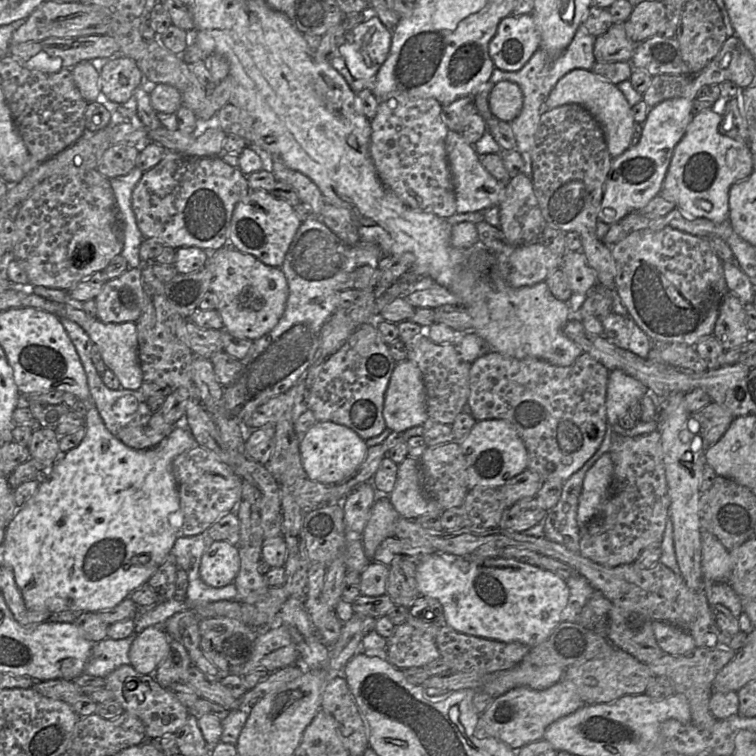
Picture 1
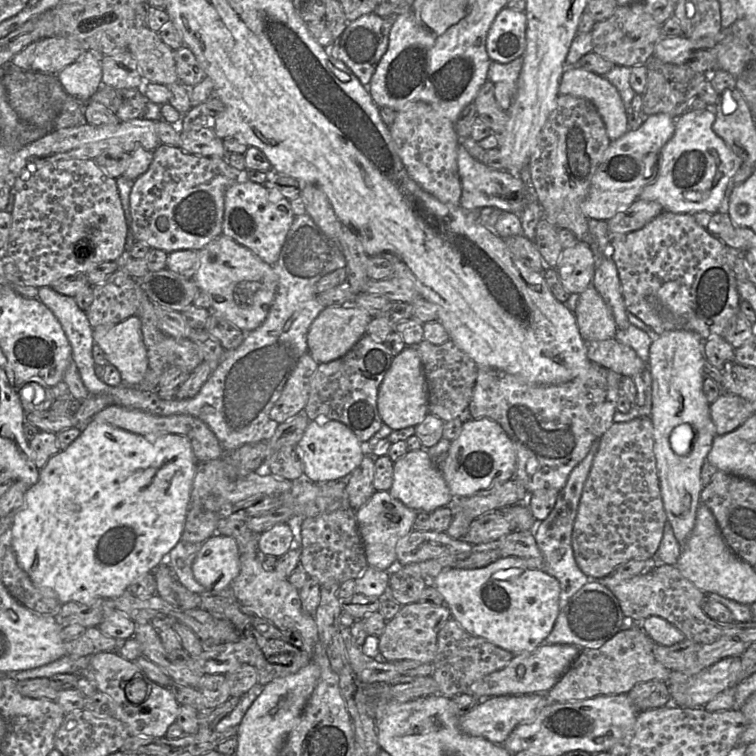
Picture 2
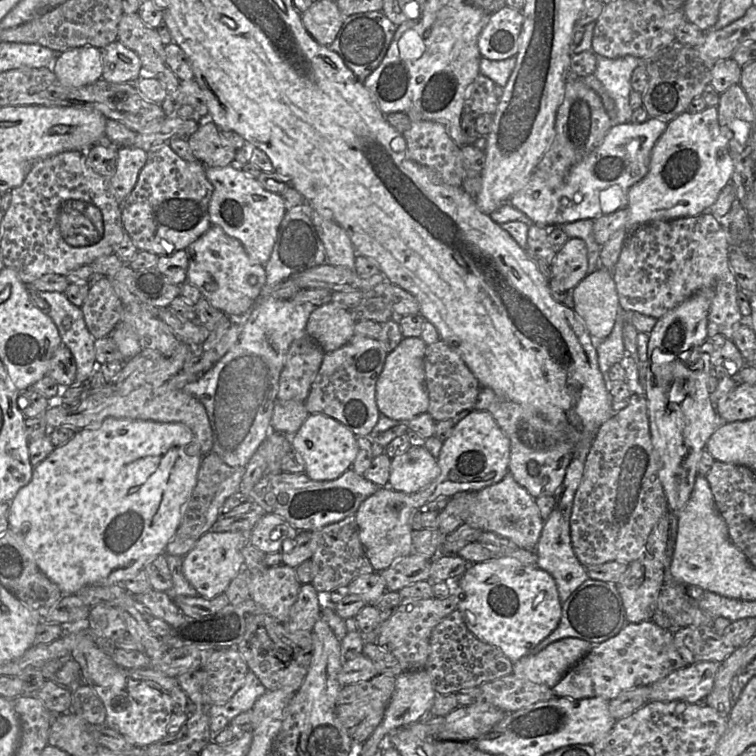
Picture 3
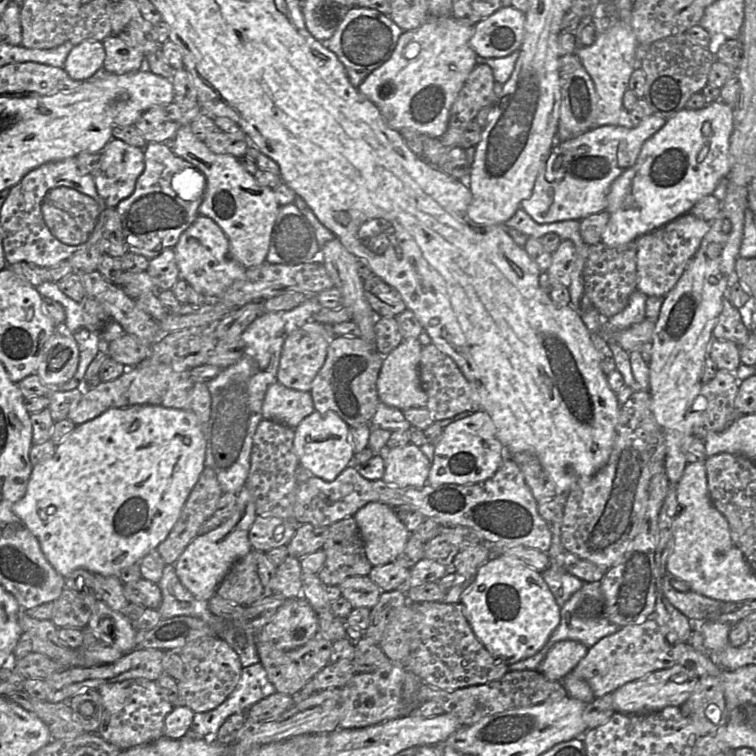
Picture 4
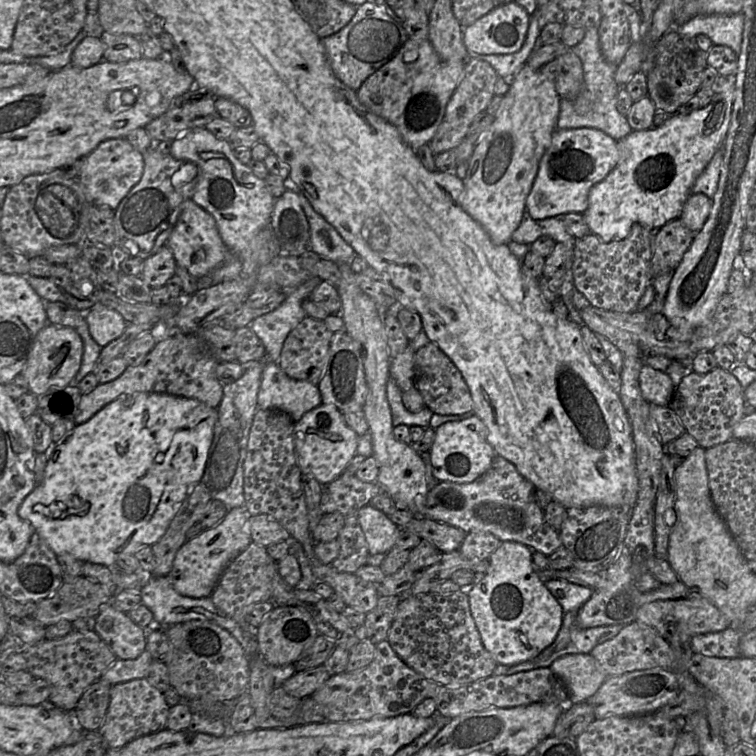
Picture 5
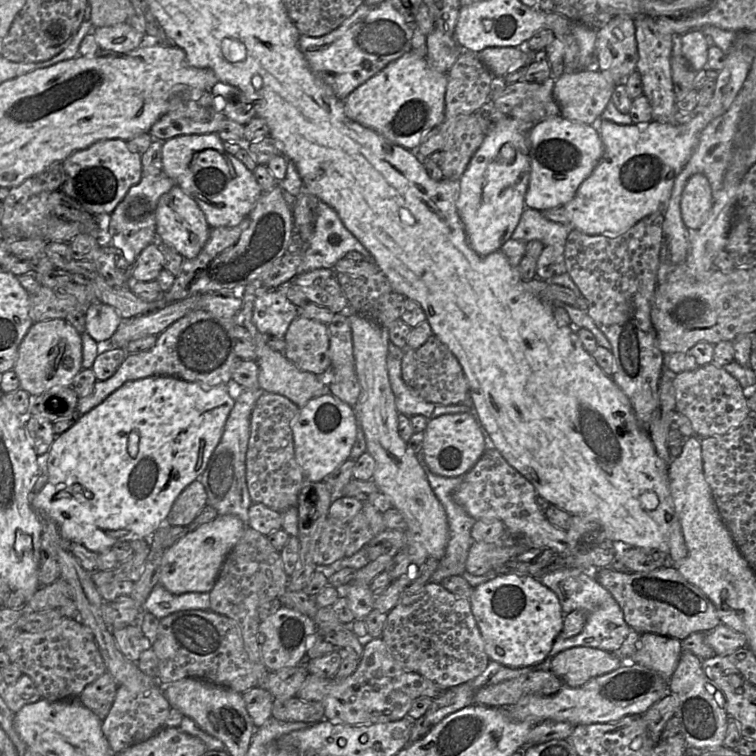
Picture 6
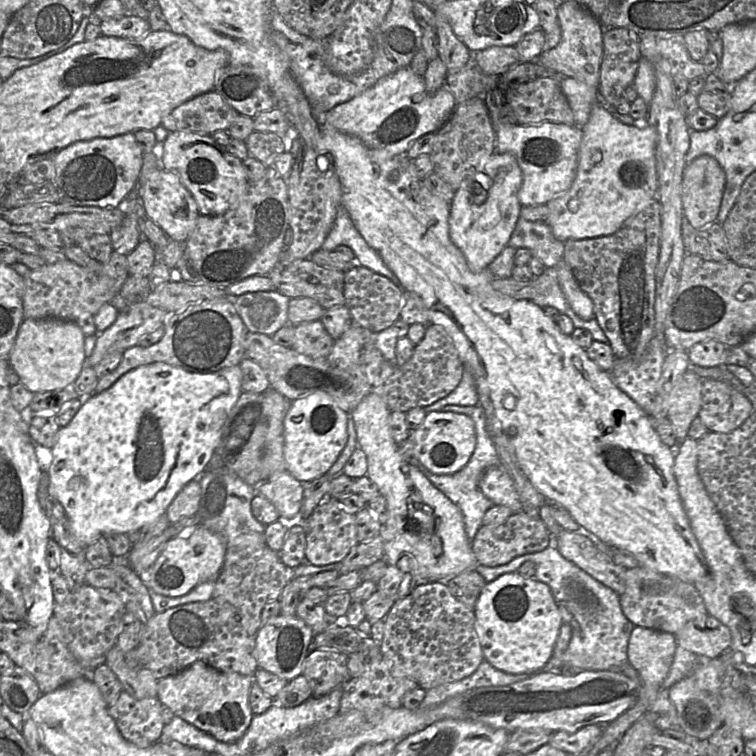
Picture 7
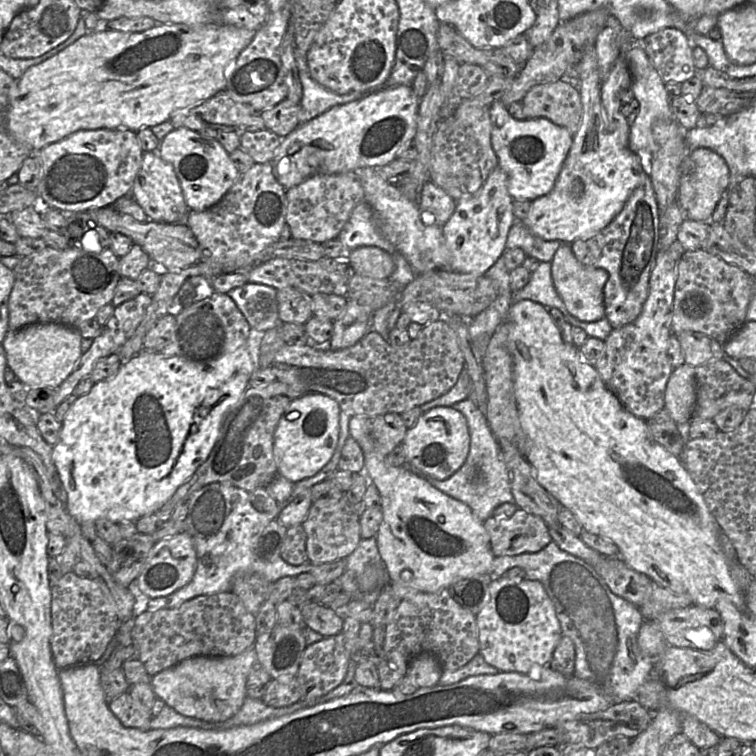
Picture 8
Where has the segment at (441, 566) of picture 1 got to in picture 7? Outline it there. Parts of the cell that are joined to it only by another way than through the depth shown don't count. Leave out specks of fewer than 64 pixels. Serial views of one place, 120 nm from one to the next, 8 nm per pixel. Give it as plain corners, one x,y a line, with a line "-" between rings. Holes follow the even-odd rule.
517,572
485,585
474,608
484,660
510,674
535,674
551,660
563,624
549,586

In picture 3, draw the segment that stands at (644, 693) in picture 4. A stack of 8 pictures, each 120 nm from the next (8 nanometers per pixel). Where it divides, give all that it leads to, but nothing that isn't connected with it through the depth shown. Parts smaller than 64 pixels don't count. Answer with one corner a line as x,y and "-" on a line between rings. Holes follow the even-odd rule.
721,662
686,665
650,685
650,702
700,703
711,692

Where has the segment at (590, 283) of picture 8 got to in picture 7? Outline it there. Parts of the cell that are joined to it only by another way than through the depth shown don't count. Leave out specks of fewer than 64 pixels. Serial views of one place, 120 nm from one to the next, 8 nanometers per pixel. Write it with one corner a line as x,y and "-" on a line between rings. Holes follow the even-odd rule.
562,261
555,266
558,270
557,280
573,311
581,318
588,320
594,316
594,304
591,298
581,289
571,268

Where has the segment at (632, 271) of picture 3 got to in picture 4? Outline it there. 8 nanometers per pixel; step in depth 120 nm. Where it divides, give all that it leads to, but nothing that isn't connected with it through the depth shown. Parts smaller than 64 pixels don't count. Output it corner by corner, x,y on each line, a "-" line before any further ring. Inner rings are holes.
687,213
658,229
638,237
636,239
636,291
642,292
647,297
665,297
676,285
690,260
697,252
709,227
709,222
-
724,297
721,312
713,328
714,339
730,341
741,347
747,342
749,334
739,310

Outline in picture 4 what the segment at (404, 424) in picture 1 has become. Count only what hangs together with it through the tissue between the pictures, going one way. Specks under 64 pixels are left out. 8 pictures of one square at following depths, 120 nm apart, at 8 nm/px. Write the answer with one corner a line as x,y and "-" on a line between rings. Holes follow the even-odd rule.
417,338
404,339
398,347
384,357
377,379
380,402
404,411
409,408
426,407
428,398
419,378
420,355
423,346

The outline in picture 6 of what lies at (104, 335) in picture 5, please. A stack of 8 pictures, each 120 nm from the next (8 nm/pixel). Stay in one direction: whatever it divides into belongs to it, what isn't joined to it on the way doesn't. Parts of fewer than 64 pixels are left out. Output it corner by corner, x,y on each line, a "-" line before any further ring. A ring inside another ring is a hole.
95,302
85,312
86,332
97,343
109,342
122,320
120,314
113,307

